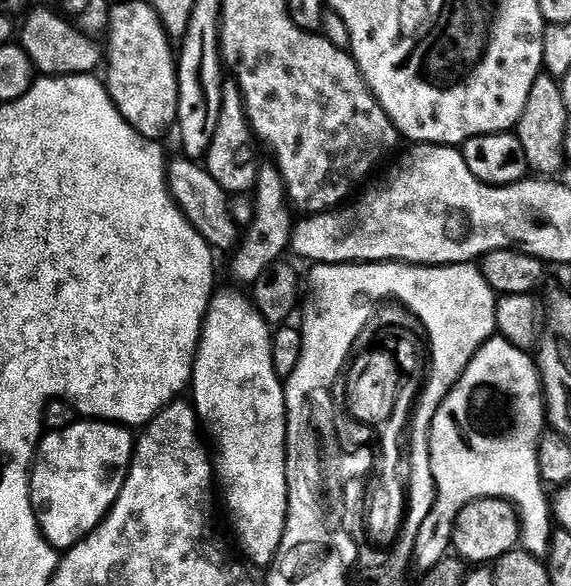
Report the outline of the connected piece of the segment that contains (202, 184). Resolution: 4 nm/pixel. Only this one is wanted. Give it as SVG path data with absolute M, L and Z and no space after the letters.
M186 156L179 157L176 160L171 159L167 165L170 192L178 208L215 251L232 252L236 250L242 238L242 230L230 211L232 202L229 193L212 178L210 172L201 163Z

